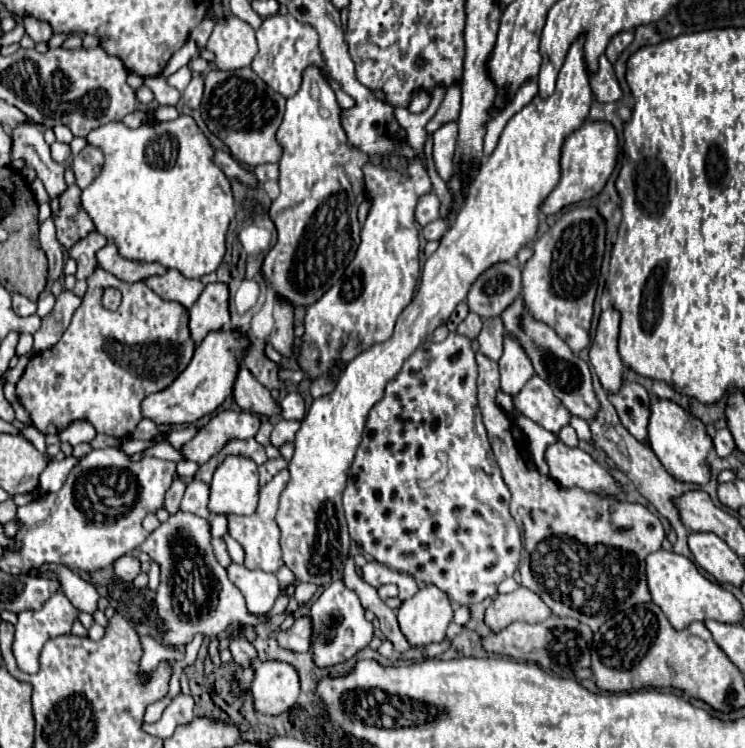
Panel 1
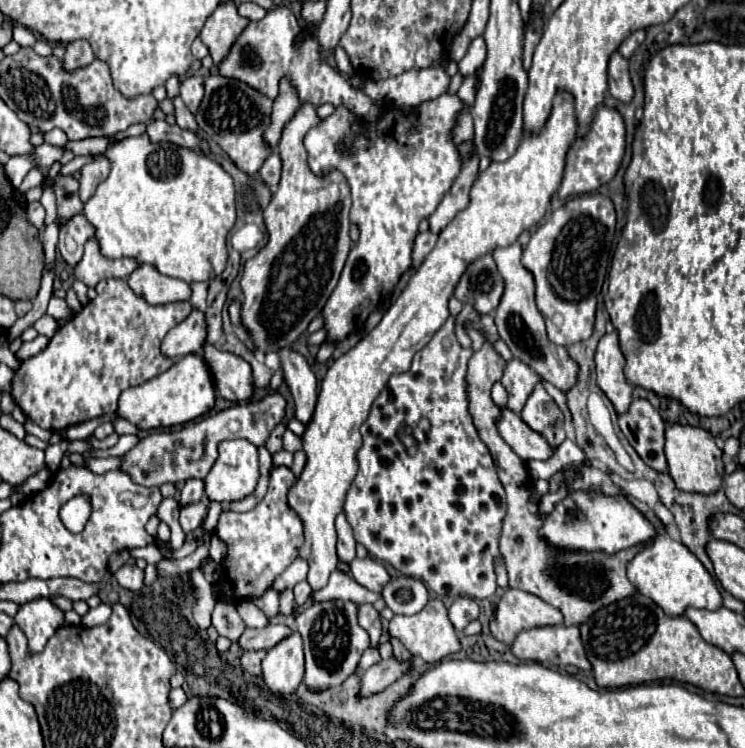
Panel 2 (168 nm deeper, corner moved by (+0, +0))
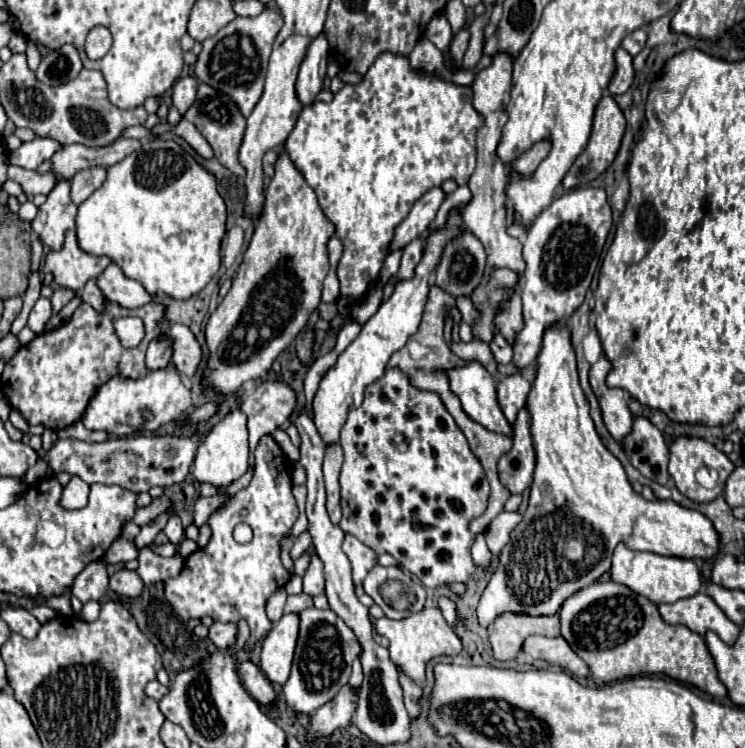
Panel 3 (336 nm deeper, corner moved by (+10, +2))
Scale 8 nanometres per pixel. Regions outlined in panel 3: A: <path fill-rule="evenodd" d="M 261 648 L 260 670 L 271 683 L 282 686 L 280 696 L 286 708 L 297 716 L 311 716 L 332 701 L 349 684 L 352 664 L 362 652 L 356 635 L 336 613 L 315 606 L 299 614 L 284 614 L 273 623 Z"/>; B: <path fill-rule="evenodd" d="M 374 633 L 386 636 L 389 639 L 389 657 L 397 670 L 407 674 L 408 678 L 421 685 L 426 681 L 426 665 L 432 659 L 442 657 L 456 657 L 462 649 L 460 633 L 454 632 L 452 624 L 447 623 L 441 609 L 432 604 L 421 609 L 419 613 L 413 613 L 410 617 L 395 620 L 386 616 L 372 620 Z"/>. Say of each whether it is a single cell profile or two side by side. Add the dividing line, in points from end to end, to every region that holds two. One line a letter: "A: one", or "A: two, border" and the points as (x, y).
A: two, border (299, 614), (298, 634), (290, 672), (283, 685)
B: one

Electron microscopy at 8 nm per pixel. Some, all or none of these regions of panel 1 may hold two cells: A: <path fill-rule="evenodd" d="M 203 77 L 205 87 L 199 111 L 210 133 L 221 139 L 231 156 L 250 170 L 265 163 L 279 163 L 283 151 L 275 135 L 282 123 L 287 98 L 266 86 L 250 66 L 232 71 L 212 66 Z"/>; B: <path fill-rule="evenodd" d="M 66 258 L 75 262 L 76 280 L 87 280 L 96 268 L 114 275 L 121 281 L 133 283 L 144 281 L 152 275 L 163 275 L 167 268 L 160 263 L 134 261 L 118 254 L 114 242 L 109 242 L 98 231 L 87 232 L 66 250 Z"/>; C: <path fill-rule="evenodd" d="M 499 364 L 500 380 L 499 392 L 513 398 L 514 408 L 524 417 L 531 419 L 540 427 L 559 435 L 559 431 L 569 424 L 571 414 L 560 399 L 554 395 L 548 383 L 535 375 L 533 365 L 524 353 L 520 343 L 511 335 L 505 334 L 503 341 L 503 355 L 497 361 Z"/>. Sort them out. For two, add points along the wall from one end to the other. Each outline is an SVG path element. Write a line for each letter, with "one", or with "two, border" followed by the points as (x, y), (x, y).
A: one
B: two, border (109, 242), (106, 242), (95, 253), (94, 258), (97, 267)
C: two, border (534, 373), (523, 386), (512, 397)

